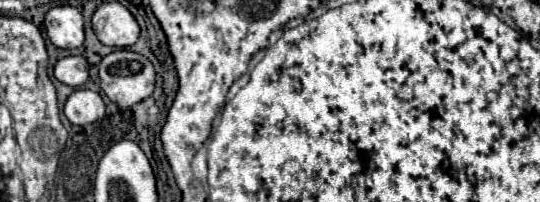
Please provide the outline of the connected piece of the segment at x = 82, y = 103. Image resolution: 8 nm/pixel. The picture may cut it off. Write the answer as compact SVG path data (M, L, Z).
M92 90L72 92L64 106L66 118L76 126L86 126L86 124L96 122L96 120L104 118L104 112L106 112L106 108L104 108L100 94L92 92Z

